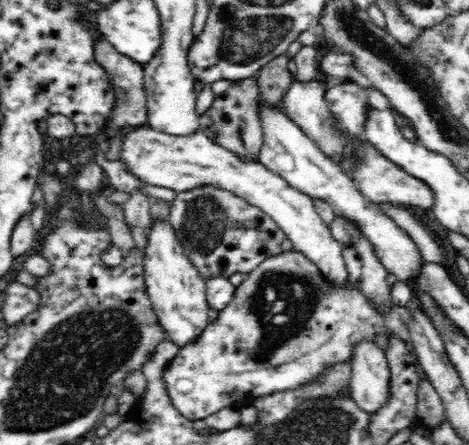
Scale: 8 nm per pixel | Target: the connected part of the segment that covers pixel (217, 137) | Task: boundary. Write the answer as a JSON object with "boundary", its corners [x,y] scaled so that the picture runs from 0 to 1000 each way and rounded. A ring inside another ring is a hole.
{"boundary":[[[546,171],[495,184],[475,211],[458,216],[452,238],[426,258],[424,292],[461,321],[469,321],[469,328],[484,330],[510,357],[525,364],[550,362],[561,321],[559,281],[548,240],[552,211]]]}

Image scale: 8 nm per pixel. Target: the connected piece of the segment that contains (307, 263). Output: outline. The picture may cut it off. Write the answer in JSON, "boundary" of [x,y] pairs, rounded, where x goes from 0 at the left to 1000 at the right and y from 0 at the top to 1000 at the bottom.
{"boundary":[[[608,564],[606,571],[567,580],[563,589],[550,596],[537,611],[525,616],[518,631],[501,647],[495,674],[473,694],[465,699],[465,715],[456,724],[446,724],[435,737],[435,746],[422,753],[409,769],[394,771],[390,780],[377,784],[373,802],[365,807],[350,825],[345,825],[343,854],[345,863],[360,885],[360,899],[397,939],[407,946],[426,944],[465,926],[471,917],[490,915],[490,894],[473,894],[473,890],[490,890],[516,881],[529,890],[567,892],[571,885],[606,883],[614,876],[635,874],[644,865],[661,865],[672,849],[695,836],[712,820],[744,818],[757,796],[757,784],[772,766],[797,766],[797,755],[844,753],[849,760],[872,764],[870,728],[878,724],[878,710],[866,690],[849,690],[834,681],[832,672],[821,681],[808,681],[789,665],[778,663],[763,636],[746,625],[738,625],[733,636],[699,627],[670,589],[663,589],[648,571],[638,564]]]}

